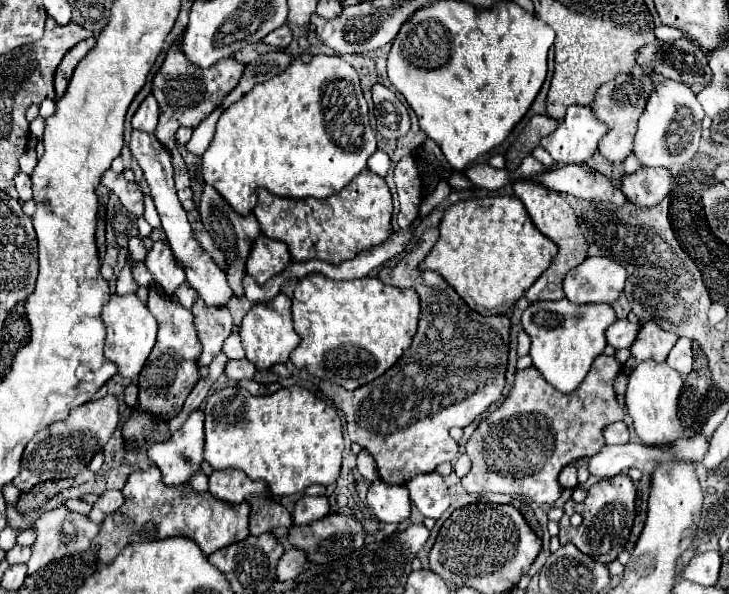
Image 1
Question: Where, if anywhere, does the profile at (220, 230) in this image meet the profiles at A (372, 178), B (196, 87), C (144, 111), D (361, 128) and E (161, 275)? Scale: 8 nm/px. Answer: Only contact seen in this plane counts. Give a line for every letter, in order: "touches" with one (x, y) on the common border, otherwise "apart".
A: touches (257, 221)
B: touches (213, 240)
C: apart
D: touches (225, 199)
E: apart

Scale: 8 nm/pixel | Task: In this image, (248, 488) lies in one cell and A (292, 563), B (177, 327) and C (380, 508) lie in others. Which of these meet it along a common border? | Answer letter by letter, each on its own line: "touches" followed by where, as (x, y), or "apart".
A: apart
B: apart
C: apart

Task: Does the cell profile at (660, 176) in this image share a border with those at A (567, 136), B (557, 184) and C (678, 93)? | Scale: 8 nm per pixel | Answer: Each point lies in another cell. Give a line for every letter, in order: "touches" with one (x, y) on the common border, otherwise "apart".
A: apart
B: touches (622, 191)
C: touches (657, 167)

